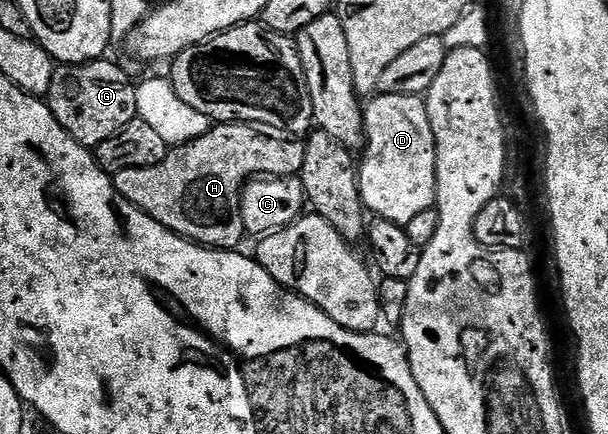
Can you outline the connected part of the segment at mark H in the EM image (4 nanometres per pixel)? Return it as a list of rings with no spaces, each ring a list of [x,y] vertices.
[[[226,122],[214,125],[203,136],[187,144],[172,147],[159,164],[147,168],[120,170],[112,175],[112,179],[117,191],[131,205],[137,206],[147,216],[159,220],[159,224],[163,224],[180,238],[187,238],[198,246],[208,246],[211,250],[237,250],[240,242],[247,238],[241,215],[241,193],[245,185],[250,178],[258,176],[291,178],[300,175],[304,155],[305,143],[296,137],[274,136],[272,133],[262,132],[253,124]]]

